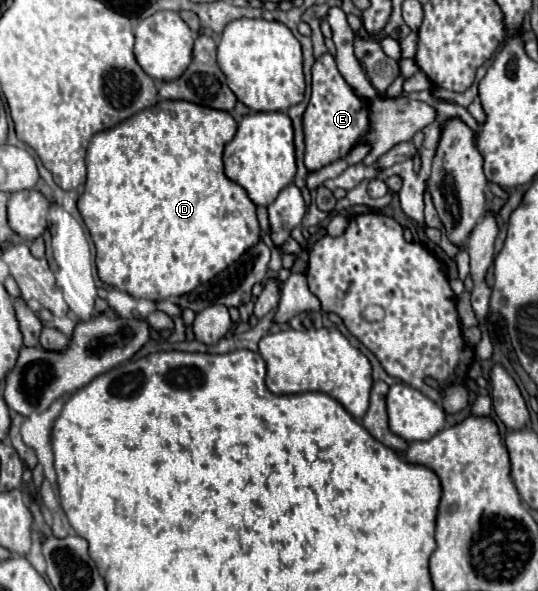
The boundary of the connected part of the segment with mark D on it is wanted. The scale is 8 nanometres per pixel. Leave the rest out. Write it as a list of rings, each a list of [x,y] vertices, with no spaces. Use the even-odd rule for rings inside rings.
[[[158,100],[156,106],[146,108],[138,114],[130,116],[128,120],[116,124],[114,128],[108,128],[106,132],[98,132],[90,140],[88,154],[86,154],[88,178],[86,178],[84,194],[78,200],[78,210],[80,210],[80,214],[84,218],[84,224],[90,230],[90,236],[94,240],[96,266],[98,266],[98,276],[100,276],[102,282],[130,294],[132,298],[146,298],[146,300],[152,300],[152,302],[164,300],[168,296],[182,296],[182,294],[192,292],[198,284],[214,278],[218,272],[222,272],[224,268],[234,264],[248,248],[252,248],[252,244],[260,242],[262,232],[260,232],[260,224],[258,224],[258,218],[256,218],[256,204],[250,200],[248,192],[240,184],[230,180],[224,172],[222,152],[224,152],[224,146],[234,138],[236,130],[238,130],[236,120],[224,110],[204,108],[204,106],[192,104],[188,100]]]

